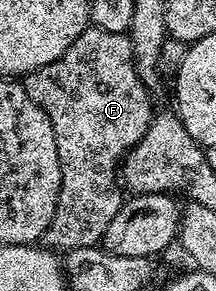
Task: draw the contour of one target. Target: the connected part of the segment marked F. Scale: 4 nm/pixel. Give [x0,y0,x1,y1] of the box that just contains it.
[21,26,153,254]

